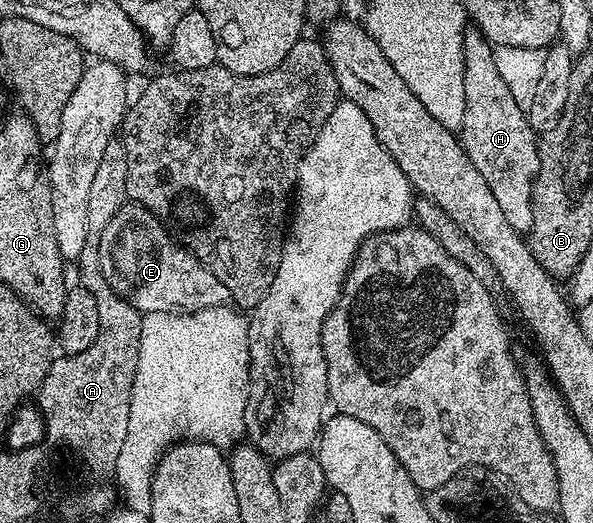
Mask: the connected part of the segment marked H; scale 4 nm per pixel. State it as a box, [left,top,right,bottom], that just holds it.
[460,29,538,233]

